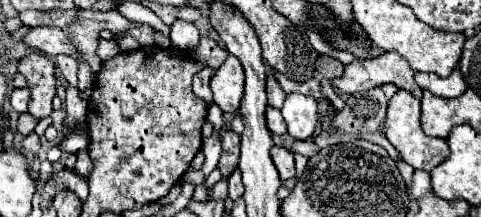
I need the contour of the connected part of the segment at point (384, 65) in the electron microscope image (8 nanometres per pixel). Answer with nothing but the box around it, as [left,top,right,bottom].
[331,52,423,98]

